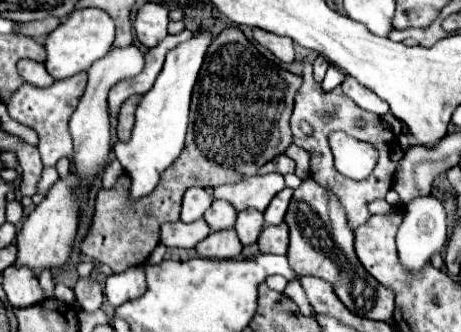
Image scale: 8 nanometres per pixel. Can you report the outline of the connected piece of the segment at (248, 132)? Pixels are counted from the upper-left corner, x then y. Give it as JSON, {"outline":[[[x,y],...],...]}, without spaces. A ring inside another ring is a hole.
{"outline":[[[226,27],[218,37],[214,37],[206,51],[194,85],[186,147],[178,161],[166,169],[158,189],[150,197],[134,201],[134,205],[126,201],[126,185],[130,183],[126,181],[126,175],[118,179],[114,189],[100,189],[96,195],[92,227],[80,247],[82,253],[108,265],[114,273],[128,265],[144,263],[160,241],[160,225],[178,221],[180,201],[188,187],[238,183],[242,177],[256,175],[266,161],[286,151],[292,143],[290,115],[300,85],[300,75],[278,67],[254,51],[254,45],[238,27]]]}

